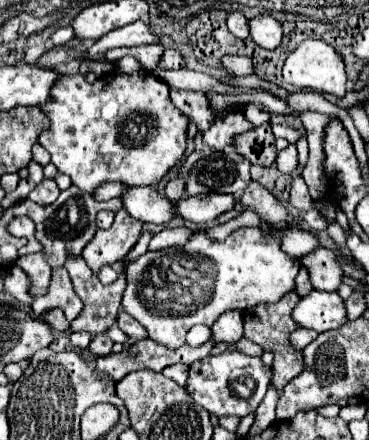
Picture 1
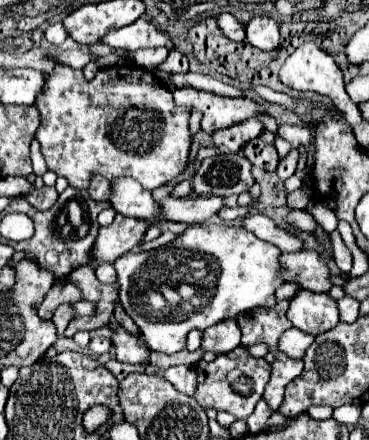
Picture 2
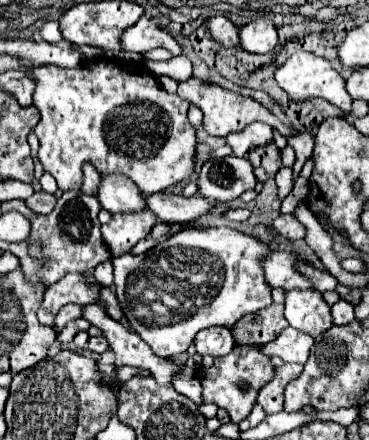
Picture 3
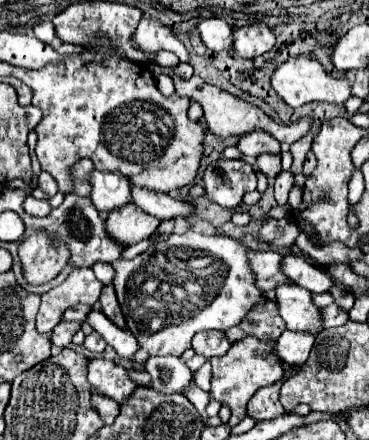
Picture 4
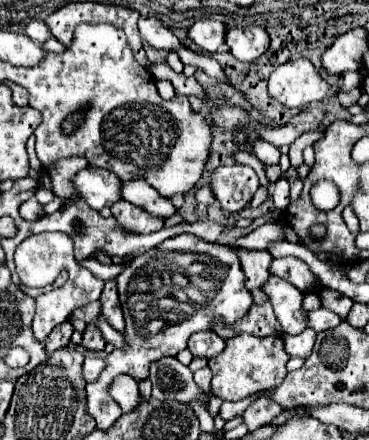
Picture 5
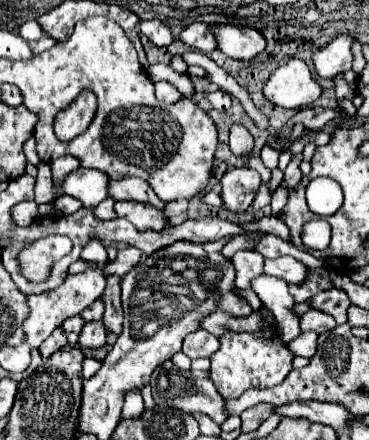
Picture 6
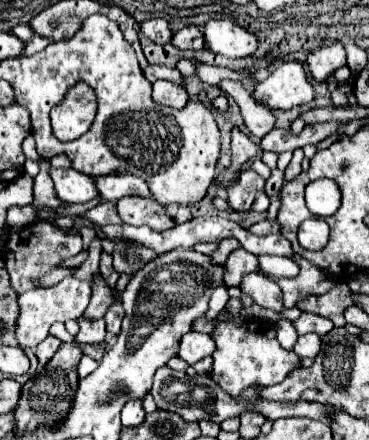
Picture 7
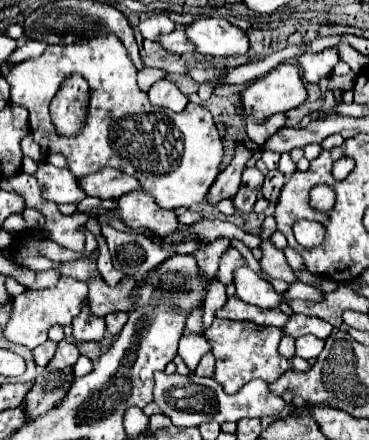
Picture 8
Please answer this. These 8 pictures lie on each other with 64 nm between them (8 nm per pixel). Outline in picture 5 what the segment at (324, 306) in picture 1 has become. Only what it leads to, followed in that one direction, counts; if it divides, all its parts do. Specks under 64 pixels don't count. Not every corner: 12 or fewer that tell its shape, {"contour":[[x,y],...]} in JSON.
{"contour":[[278,276],[264,284],[284,334],[306,330],[304,294]]}

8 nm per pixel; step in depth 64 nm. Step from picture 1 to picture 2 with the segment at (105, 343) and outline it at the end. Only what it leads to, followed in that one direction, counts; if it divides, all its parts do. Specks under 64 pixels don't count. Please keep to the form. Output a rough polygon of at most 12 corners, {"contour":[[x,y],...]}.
{"contour":[[92,336],[88,348],[100,356],[110,350],[108,338]]}

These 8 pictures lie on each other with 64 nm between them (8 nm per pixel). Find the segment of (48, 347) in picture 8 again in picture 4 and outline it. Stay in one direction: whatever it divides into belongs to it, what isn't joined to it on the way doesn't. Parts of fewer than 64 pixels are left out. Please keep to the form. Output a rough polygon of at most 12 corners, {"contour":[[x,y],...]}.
{"contour":[[60,322],[52,334],[52,346],[66,348],[80,330],[78,322]]}

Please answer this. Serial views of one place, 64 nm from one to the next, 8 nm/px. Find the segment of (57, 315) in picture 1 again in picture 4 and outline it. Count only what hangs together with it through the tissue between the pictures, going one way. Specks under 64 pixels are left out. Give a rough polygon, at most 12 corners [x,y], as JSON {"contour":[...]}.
{"contour":[[74,306],[64,312],[64,320],[84,322],[92,306]]}

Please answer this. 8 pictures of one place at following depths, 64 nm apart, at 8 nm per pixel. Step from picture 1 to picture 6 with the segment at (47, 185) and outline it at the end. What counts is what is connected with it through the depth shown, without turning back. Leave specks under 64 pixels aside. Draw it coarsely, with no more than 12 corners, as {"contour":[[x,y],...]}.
{"contour":[[34,200],[16,204],[12,220],[20,226],[38,220],[38,204]]}

